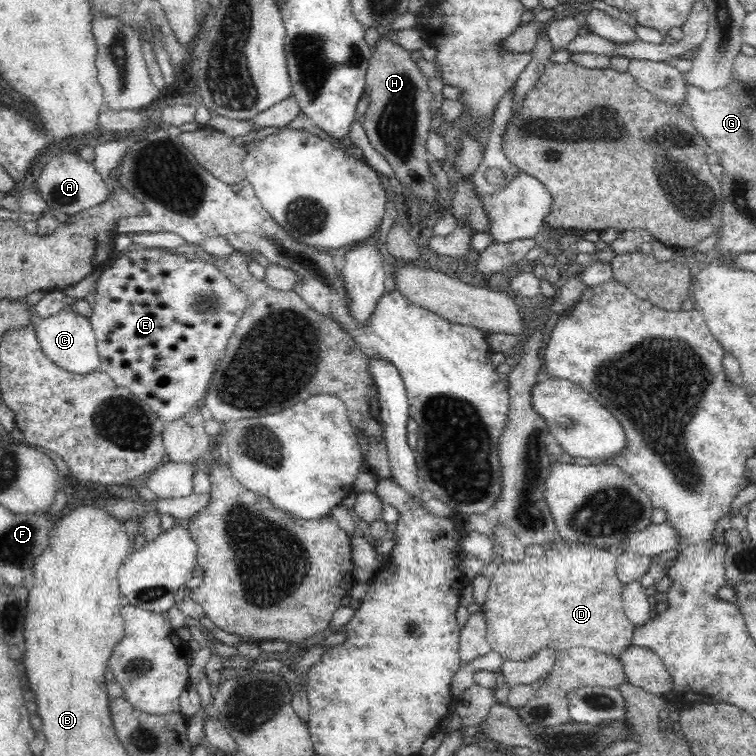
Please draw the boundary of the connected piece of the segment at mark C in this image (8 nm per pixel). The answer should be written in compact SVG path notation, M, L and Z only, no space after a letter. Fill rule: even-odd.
M71 309L61 310L45 319L39 318L38 324L35 325L35 336L38 337L43 355L68 373L86 375L90 372L100 371L101 359L98 353L98 340L89 318Z

